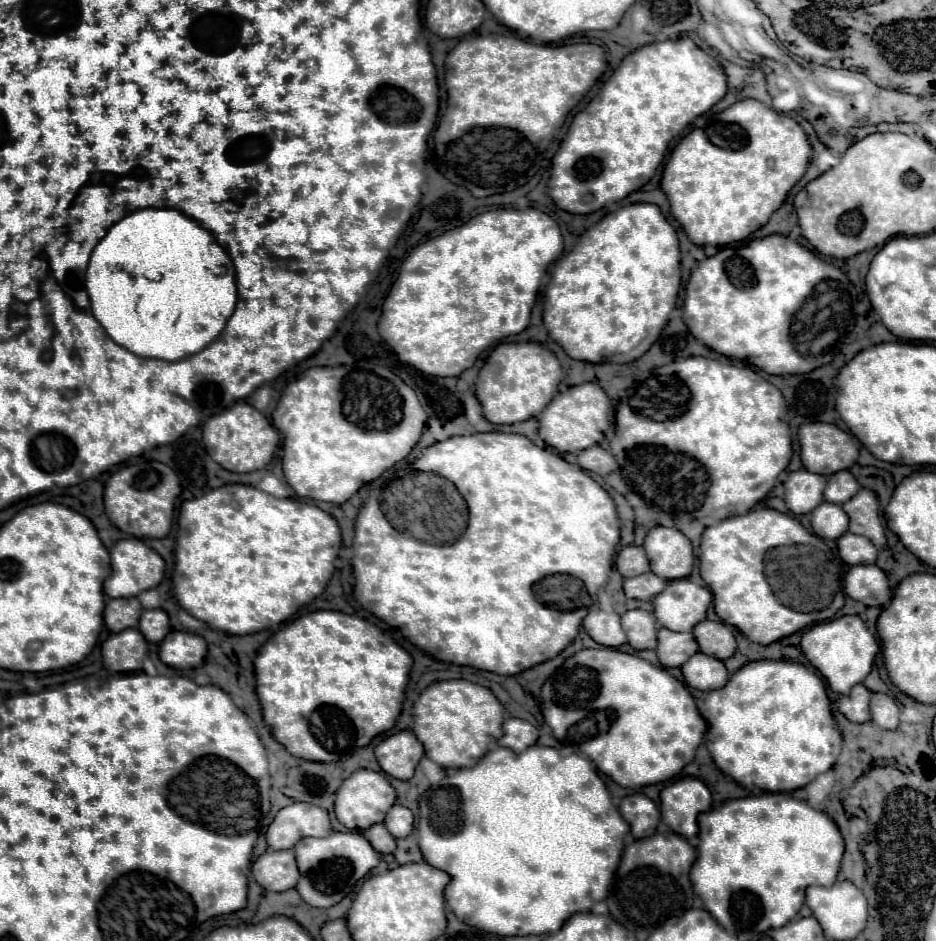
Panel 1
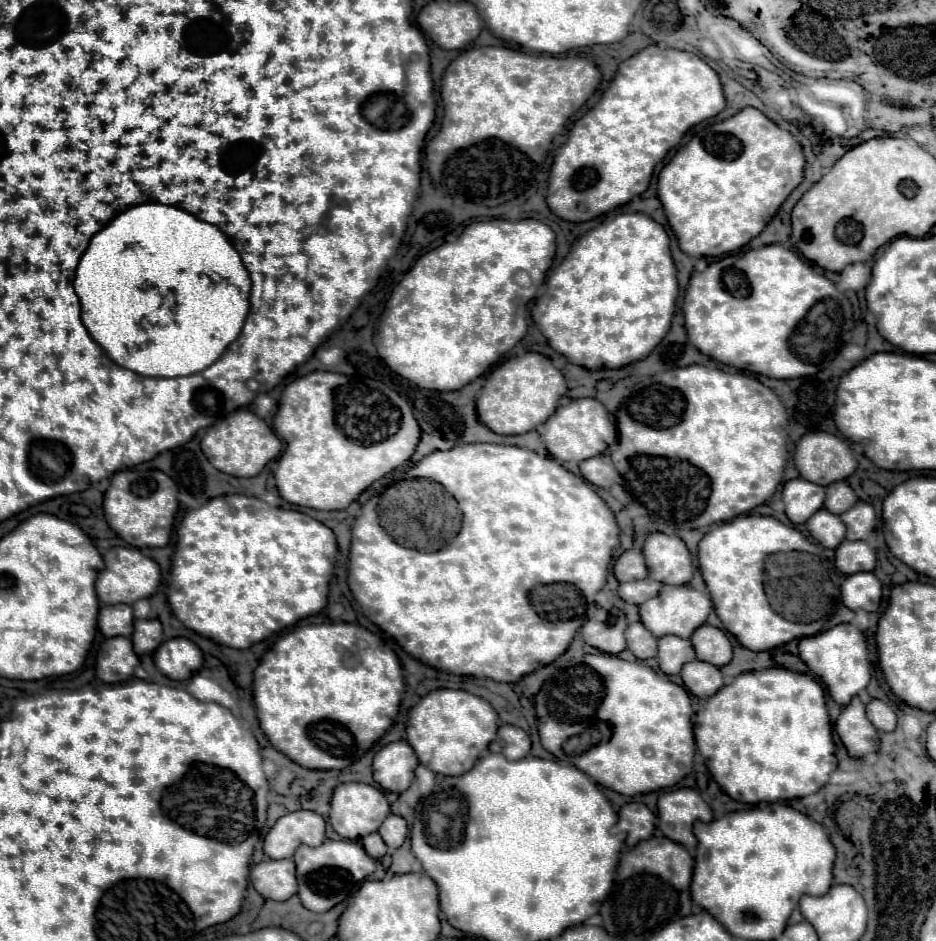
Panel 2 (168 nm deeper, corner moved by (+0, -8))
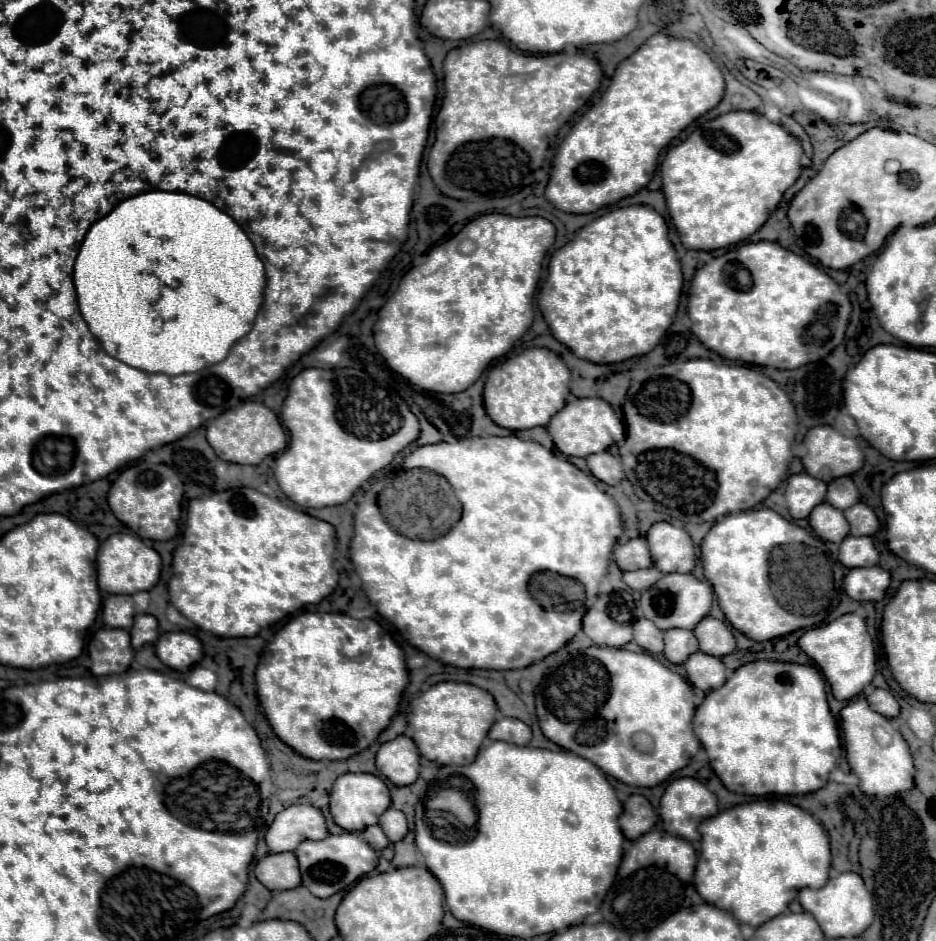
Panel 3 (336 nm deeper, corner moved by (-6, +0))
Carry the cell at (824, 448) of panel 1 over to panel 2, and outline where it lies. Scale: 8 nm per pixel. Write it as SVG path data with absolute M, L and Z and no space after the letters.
M828 432L802 436L796 444L794 464L802 478L820 486L846 480L858 466L848 442Z

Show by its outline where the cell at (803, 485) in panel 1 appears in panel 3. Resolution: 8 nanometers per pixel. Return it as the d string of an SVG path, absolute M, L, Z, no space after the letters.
M802 472L788 478L786 502L792 518L808 518L810 512L826 498L826 482Z

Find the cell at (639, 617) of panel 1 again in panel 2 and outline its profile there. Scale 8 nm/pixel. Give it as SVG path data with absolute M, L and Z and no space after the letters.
M640 622L628 624L626 642L628 642L628 650L636 658L644 660L644 658L654 658L656 656L658 638L652 636L652 632L648 632L648 628L644 628L644 624L640 624Z

